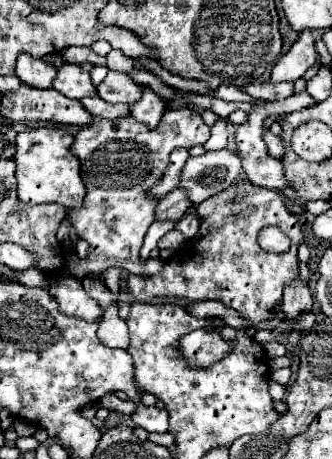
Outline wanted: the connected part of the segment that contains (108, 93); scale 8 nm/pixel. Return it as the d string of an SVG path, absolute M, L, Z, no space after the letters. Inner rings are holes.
M110 70L104 82L96 86L96 92L106 102L130 104L134 102L134 98L138 98L138 84L134 84L134 80L128 74Z

